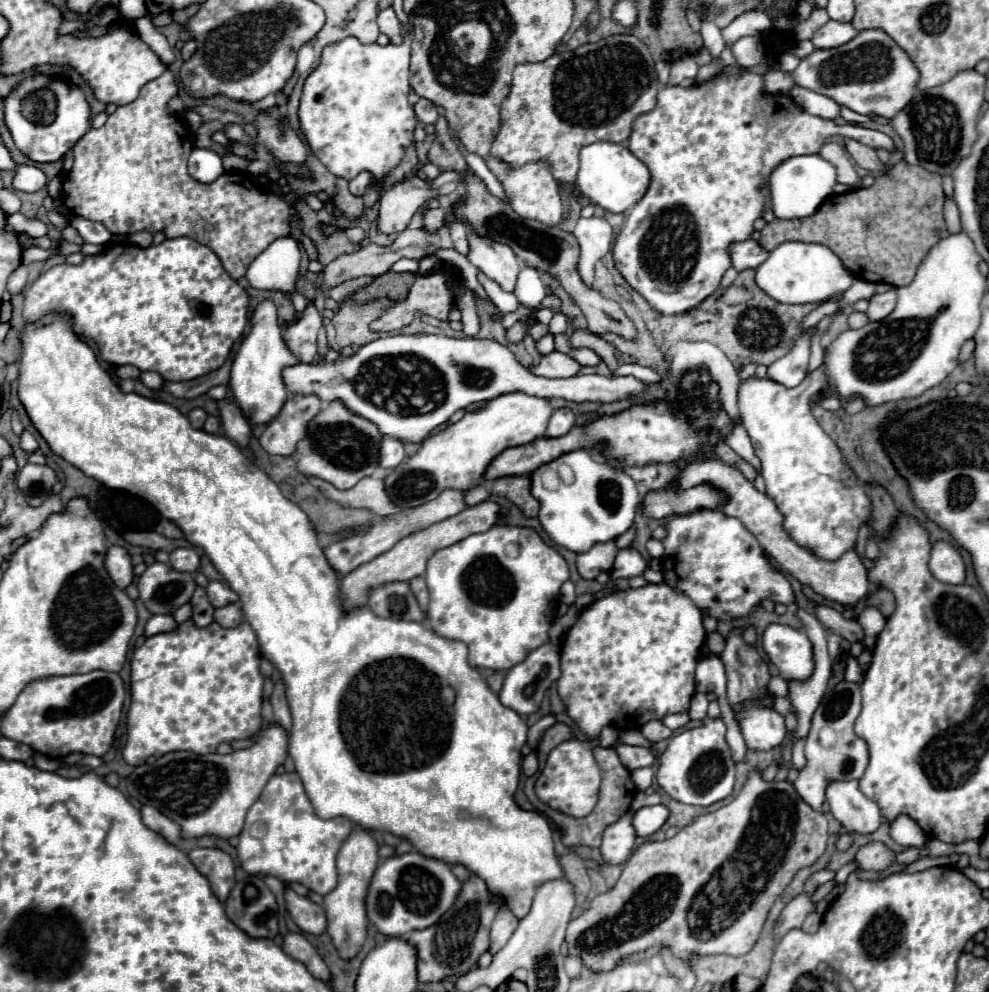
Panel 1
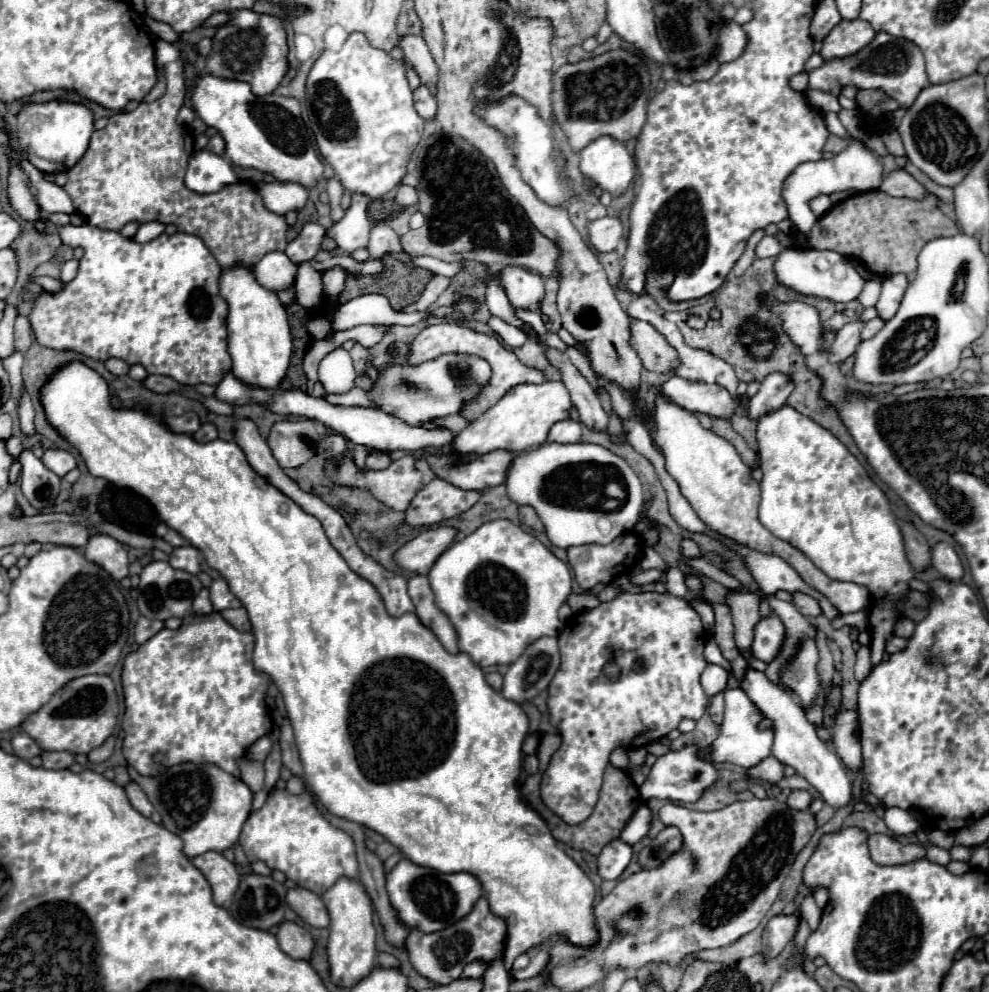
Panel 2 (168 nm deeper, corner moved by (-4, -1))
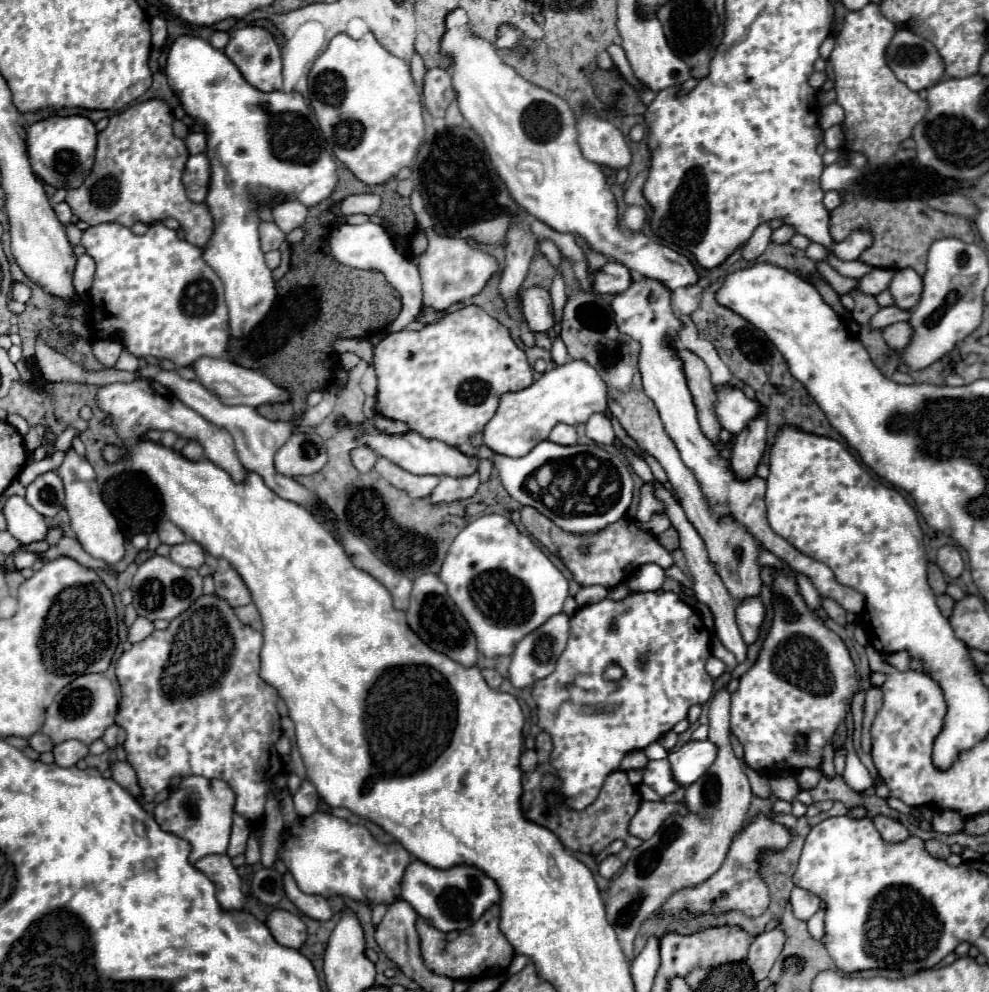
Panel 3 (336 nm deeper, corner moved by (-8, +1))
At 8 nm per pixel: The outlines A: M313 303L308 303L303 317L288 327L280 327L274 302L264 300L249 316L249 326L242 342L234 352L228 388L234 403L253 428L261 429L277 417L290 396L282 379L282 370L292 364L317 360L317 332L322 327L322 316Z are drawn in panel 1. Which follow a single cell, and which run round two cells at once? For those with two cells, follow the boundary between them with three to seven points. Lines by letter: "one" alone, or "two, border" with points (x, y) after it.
A: two, border (283, 328), (281, 330), (282, 339), (298, 362)

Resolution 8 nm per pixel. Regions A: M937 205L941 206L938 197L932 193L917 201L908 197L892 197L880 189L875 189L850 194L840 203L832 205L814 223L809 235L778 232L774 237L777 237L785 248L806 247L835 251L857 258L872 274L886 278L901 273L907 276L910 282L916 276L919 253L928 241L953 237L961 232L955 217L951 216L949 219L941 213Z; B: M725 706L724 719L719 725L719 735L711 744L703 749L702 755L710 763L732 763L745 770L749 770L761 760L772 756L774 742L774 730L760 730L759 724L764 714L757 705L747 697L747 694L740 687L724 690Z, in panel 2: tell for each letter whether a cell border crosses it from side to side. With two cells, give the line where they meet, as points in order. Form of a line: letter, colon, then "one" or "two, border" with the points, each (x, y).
A: one
B: one

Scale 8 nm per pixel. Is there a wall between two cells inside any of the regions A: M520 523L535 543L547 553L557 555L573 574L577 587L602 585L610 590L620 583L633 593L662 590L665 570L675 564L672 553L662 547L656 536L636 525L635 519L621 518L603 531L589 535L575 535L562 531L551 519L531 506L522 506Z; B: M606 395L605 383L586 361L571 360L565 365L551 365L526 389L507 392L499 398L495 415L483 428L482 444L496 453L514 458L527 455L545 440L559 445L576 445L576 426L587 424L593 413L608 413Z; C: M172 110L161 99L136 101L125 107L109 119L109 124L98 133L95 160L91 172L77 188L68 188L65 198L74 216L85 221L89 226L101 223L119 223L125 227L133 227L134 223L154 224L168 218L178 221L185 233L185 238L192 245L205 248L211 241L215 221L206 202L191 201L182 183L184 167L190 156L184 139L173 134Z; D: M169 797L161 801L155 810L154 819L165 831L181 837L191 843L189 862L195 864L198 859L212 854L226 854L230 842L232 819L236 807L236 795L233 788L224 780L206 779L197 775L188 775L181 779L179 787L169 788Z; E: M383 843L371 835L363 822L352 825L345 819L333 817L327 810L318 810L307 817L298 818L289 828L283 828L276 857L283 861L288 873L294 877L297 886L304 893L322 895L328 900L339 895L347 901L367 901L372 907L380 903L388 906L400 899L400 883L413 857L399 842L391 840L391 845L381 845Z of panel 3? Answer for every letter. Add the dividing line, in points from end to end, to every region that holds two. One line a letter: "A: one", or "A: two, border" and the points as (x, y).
A: two, border (664, 570), (654, 562), (644, 562), (623, 583)
B: two, border (575, 426), (559, 422), (548, 434), (548, 439)
C: one
D: one
E: one

